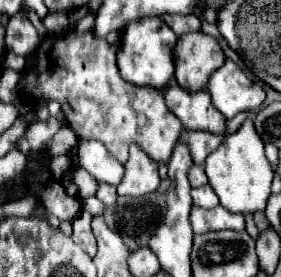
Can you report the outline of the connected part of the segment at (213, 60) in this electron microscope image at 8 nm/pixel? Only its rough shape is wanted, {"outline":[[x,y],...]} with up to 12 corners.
{"outline":[[205,33],[179,37],[175,79],[201,91],[225,63],[219,43]]}

